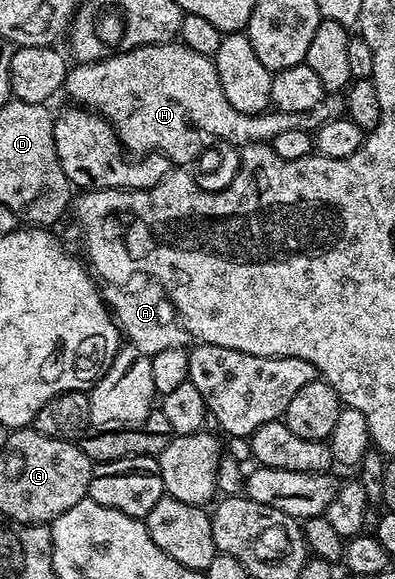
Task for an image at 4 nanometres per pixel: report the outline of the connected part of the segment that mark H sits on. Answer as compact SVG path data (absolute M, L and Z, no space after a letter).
M176 41L161 45L141 45L101 61L76 63L73 66L64 75L63 90L66 90L74 105L100 114L113 127L122 147L131 154L133 152L134 157L142 158L158 153L177 166L192 165L207 147L217 142L246 146L273 142L273 139L297 129L315 132L321 125L340 117L344 111L342 97L327 94L308 111L293 113L271 110L259 115L238 112L227 102L212 57L197 53Z

